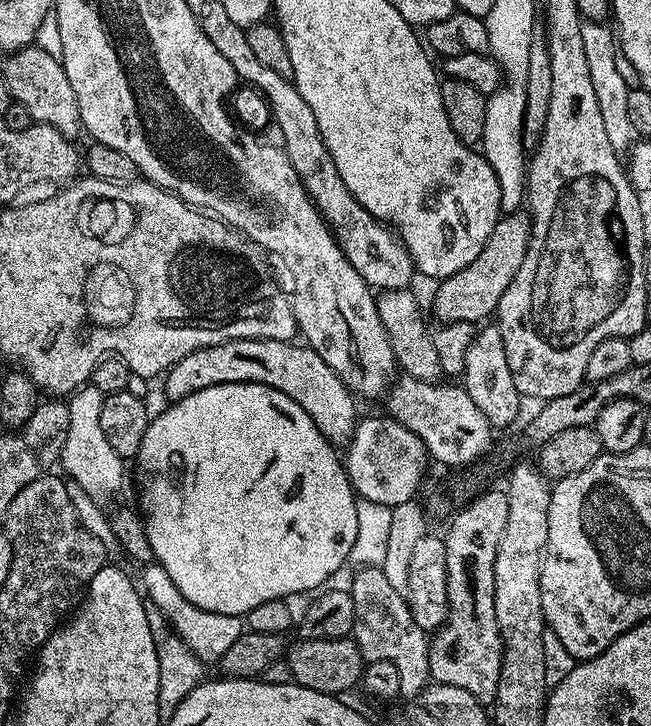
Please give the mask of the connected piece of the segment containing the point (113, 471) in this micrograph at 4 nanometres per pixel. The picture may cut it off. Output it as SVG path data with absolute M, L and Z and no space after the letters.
M91 384L77 389L71 395L68 402L71 422L60 459L60 466L63 466L65 475L78 482L90 499L103 508L108 506L112 496L121 488L125 464L123 457L111 449L102 431L101 412L104 397L105 395Z

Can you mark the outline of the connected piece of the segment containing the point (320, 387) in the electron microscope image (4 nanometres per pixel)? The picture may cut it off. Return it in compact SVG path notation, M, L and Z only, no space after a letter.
M235 340L222 342L218 346L206 346L202 350L194 350L194 354L186 354L186 358L168 369L163 380L168 391L167 399L172 402L198 390L206 390L206 386L223 384L265 384L274 390L282 390L286 398L298 402L298 406L310 414L314 426L318 426L320 433L334 446L347 445L358 423L357 397L344 385L342 378L338 378L338 374L322 362L314 349L300 342Z

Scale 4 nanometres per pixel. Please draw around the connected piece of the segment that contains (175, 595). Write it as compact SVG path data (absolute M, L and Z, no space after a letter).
M155 562L145 564L141 572L144 573L138 576L138 580L147 599L154 606L158 606L158 610L168 619L168 623L180 635L182 642L186 642L186 646L196 653L201 661L219 661L220 657L226 654L226 650L230 650L230 646L234 646L234 642L238 642L238 638L245 632L246 624L241 617L214 614L210 610L202 610L202 606L194 606L194 602L190 602L182 594L182 590L174 586L174 582L170 582L170 574L166 574L162 565Z

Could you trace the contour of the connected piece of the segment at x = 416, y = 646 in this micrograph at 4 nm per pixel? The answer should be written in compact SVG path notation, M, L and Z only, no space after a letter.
M383 567L361 568L355 573L350 591L354 602L354 626L351 639L355 640L358 650L365 661L394 662L402 678L401 697L411 698L427 688L429 637L414 622L407 599L386 578Z

